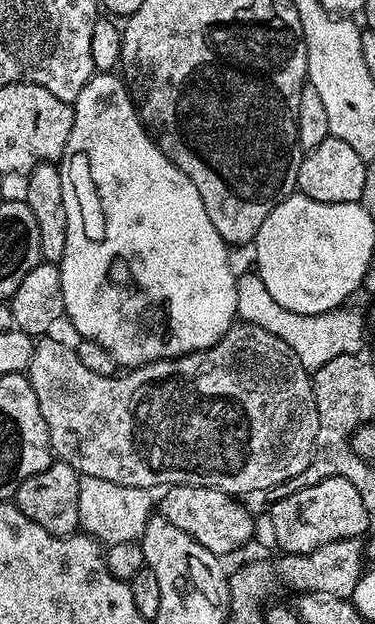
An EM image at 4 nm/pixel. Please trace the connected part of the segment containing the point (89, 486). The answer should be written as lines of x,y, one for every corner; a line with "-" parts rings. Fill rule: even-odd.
82,476
79,480
79,525
90,538
103,545
120,543
121,541
142,540
145,525
153,514
152,492
145,487
117,485
113,481
101,481
101,477

